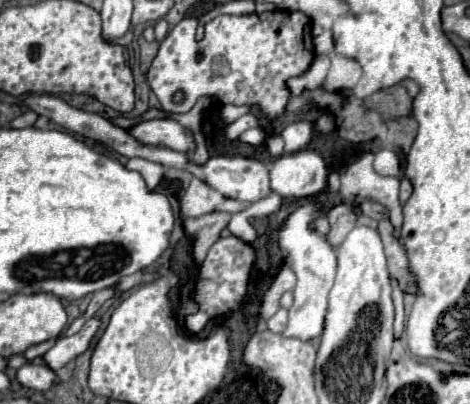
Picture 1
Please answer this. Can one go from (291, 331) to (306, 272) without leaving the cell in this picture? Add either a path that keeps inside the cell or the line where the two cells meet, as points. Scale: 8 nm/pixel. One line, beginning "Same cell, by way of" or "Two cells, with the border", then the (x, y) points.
Same cell, by way of (307, 308)

